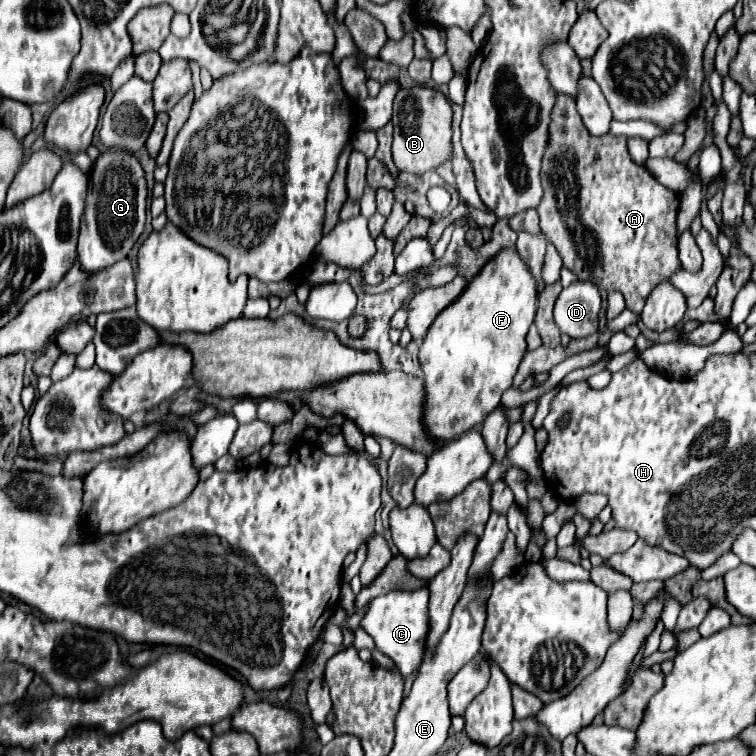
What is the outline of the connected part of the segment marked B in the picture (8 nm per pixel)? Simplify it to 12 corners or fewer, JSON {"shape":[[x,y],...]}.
{"shape":[[400,88],[392,160],[424,174],[452,156],[440,90]]}

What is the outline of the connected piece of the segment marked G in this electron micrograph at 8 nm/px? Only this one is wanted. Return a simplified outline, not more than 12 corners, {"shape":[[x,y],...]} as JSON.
{"shape":[[130,152],[90,170],[78,260],[96,272],[144,230],[148,186]]}

